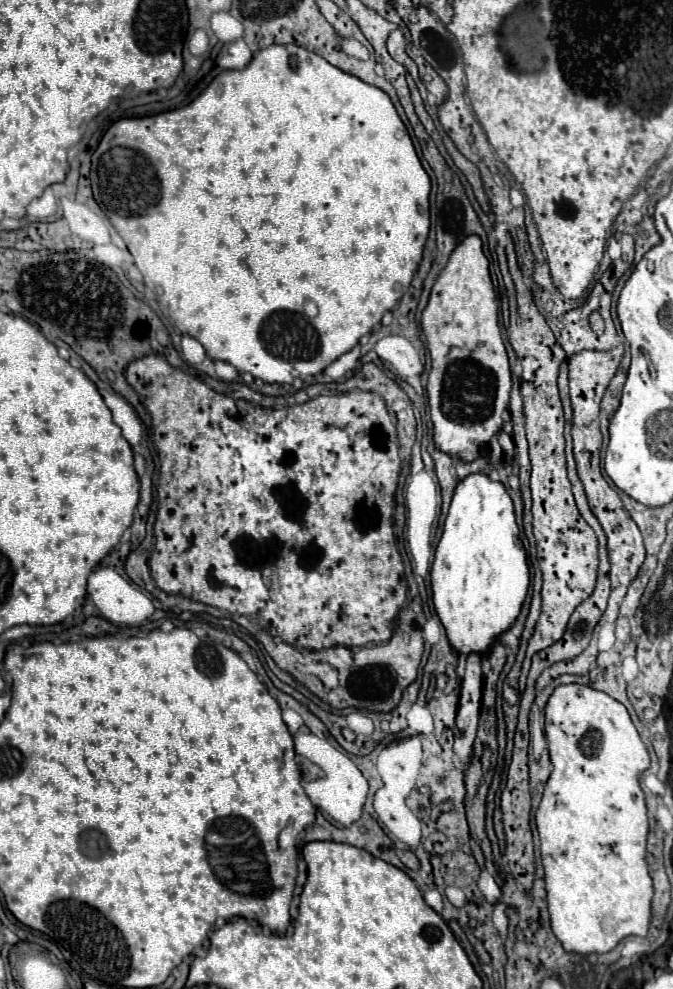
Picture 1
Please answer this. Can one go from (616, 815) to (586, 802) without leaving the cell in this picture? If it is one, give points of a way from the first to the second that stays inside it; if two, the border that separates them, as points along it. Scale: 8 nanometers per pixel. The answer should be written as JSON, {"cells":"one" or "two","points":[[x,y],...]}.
{"cells":"one","points":[[601,808]]}

